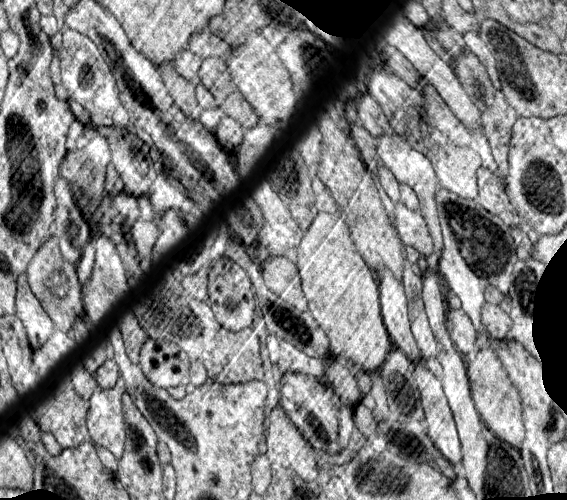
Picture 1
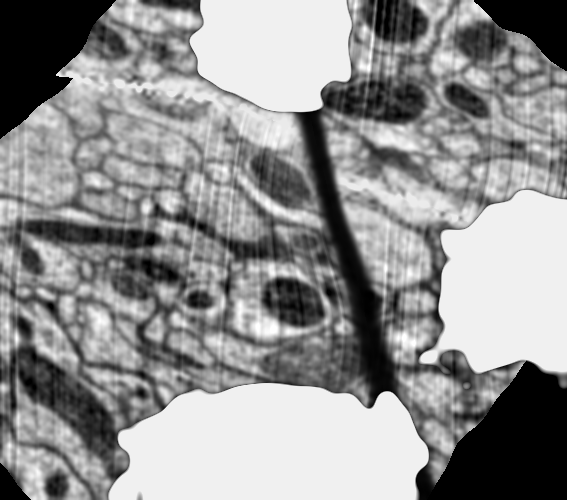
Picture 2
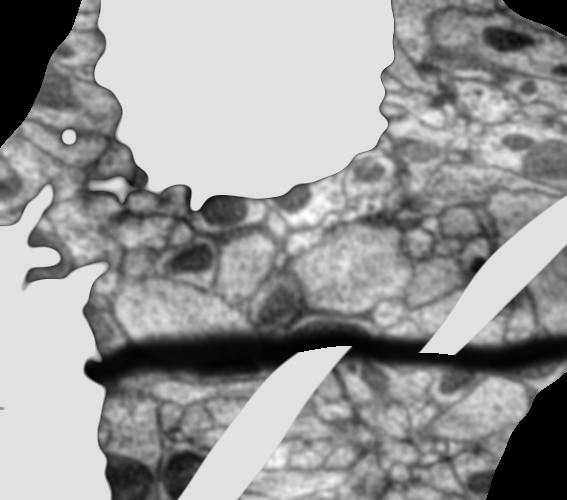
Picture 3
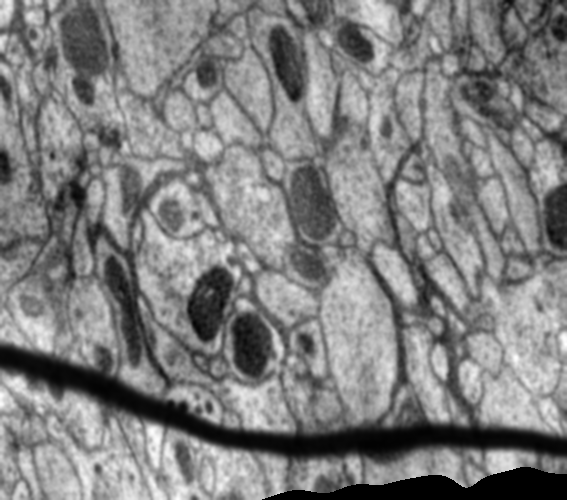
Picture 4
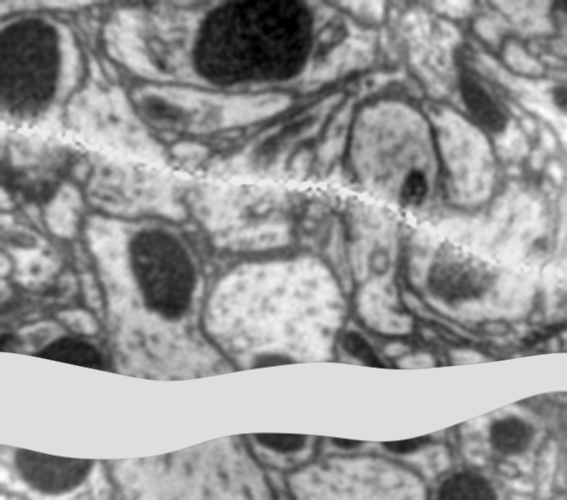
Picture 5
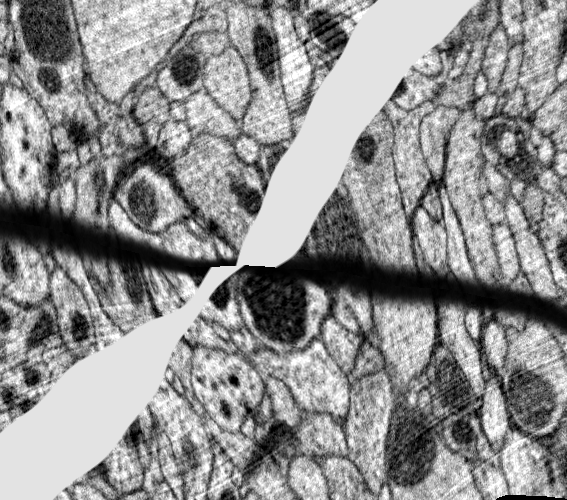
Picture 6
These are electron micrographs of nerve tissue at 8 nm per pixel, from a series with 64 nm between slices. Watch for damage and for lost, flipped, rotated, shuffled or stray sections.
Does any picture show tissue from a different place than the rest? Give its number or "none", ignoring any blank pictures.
5

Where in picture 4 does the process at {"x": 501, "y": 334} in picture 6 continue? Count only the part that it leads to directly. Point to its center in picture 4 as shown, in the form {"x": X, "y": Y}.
{"x": 470, "y": 376}

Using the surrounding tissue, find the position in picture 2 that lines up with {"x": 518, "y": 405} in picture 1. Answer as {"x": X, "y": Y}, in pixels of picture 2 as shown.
{"x": 543, "y": 179}

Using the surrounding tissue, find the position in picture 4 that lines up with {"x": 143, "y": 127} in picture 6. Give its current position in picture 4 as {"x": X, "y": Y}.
{"x": 177, "y": 137}

